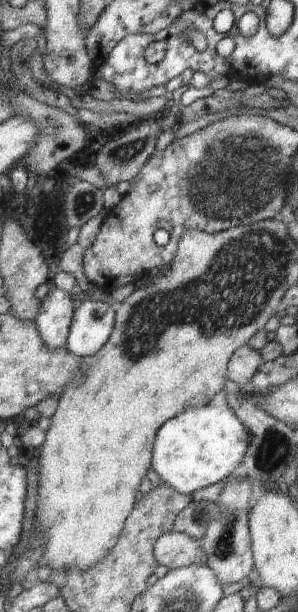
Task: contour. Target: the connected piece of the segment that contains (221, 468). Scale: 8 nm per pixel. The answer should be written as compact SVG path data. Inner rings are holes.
M206 404L170 418L157 431L150 466L161 482L178 493L191 495L199 488L227 478L242 464L248 447L248 432L229 405Z

